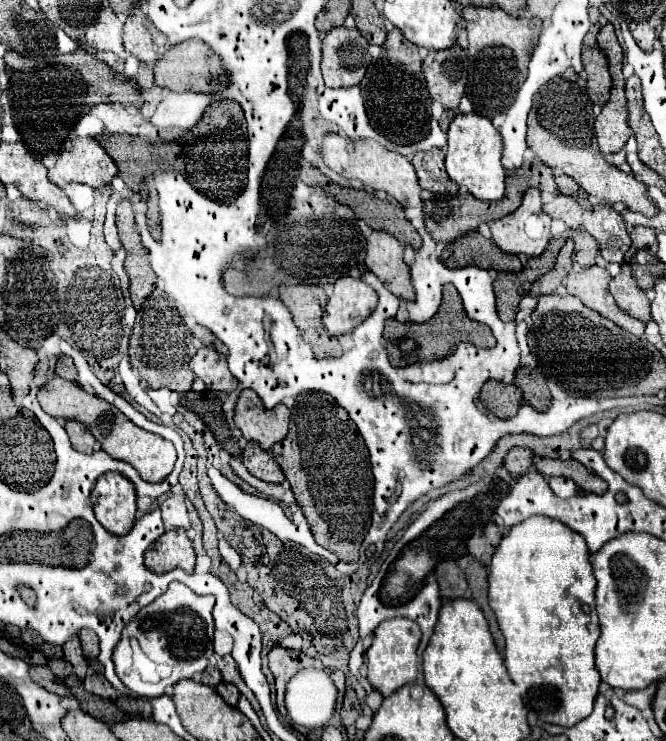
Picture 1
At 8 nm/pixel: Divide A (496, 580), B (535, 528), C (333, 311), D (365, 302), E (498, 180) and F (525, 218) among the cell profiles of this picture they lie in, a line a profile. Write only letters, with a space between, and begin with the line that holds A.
A B
C D
E
F

